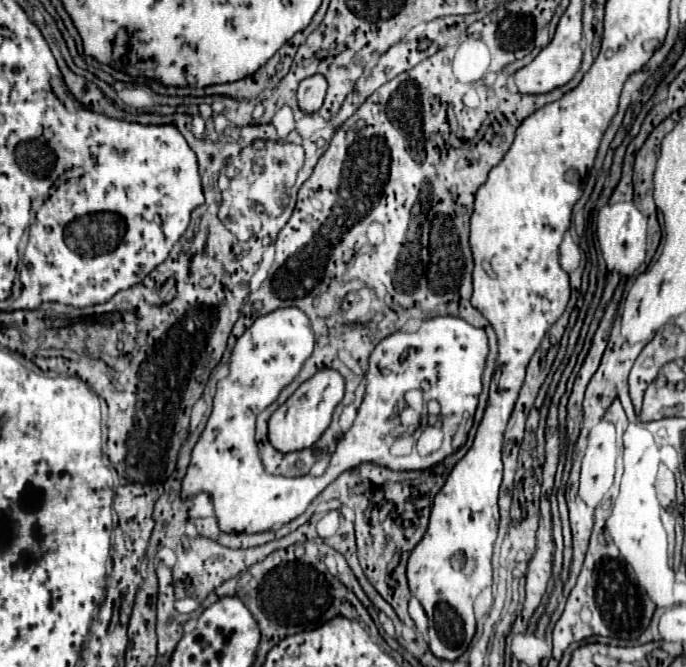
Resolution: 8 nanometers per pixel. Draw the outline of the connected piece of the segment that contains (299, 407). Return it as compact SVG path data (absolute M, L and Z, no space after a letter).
M321 369L309 381L305 381L269 419L267 439L279 453L293 453L309 449L331 425L331 415L343 399L345 379L335 369Z

